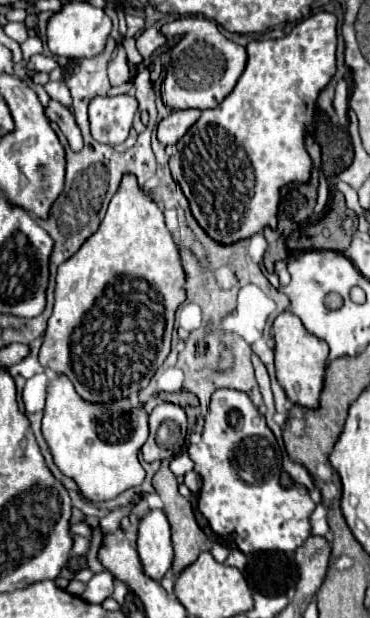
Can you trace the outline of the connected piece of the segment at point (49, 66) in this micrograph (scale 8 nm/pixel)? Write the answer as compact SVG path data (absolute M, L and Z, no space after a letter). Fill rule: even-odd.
M43 54L31 56L25 64L27 64L27 70L29 70L29 72L51 72L51 70L57 66L57 62L55 62L53 58L43 56Z

